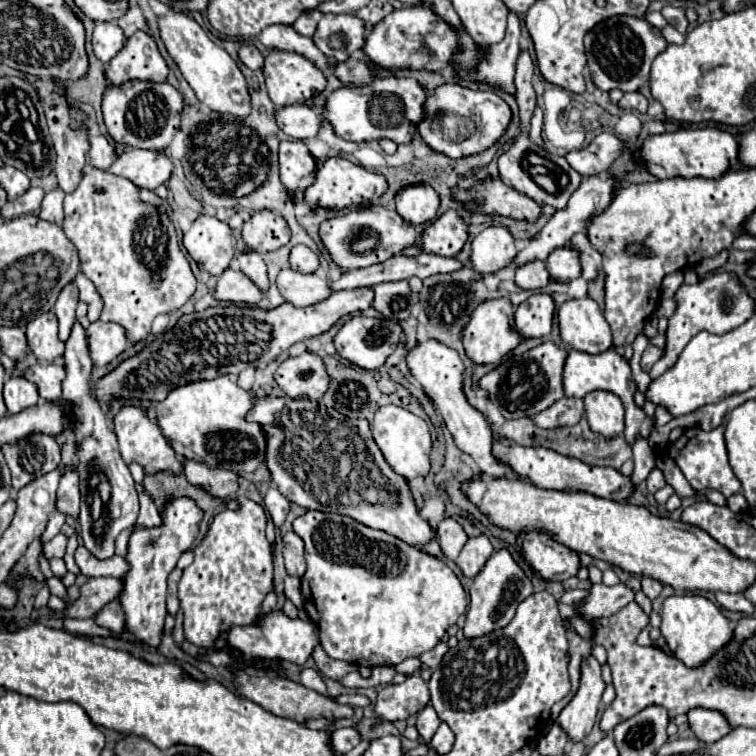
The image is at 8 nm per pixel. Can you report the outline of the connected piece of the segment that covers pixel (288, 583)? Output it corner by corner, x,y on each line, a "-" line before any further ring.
287,575
284,580
284,593
287,599
291,599
294,605
299,609
303,607
303,595
301,595
301,579

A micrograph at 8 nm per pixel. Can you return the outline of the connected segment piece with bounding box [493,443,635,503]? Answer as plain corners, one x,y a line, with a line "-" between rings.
495,443
493,451
495,451
495,457
501,463
509,463
519,477
531,479
531,483
541,487
541,489
557,489
557,491
567,491
567,493
585,491
585,493
591,493
591,495
597,495
597,497
603,497
603,499
619,501
619,503
625,503
635,491
635,485
633,485
631,477
625,477
621,471
617,471
613,467
585,465
579,459
559,455
551,449
521,447
521,445
515,445
515,443
507,447
507,443

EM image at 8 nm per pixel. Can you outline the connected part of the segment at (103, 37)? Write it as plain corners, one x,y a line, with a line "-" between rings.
95,23
93,51
103,63
109,63
125,47
125,41
123,29
117,23

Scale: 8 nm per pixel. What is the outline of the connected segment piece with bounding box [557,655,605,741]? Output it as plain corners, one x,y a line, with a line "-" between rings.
593,655
581,661
581,683
573,699
559,715
559,725
567,731
571,741
581,741
597,721
597,709
605,683
601,679
601,665

